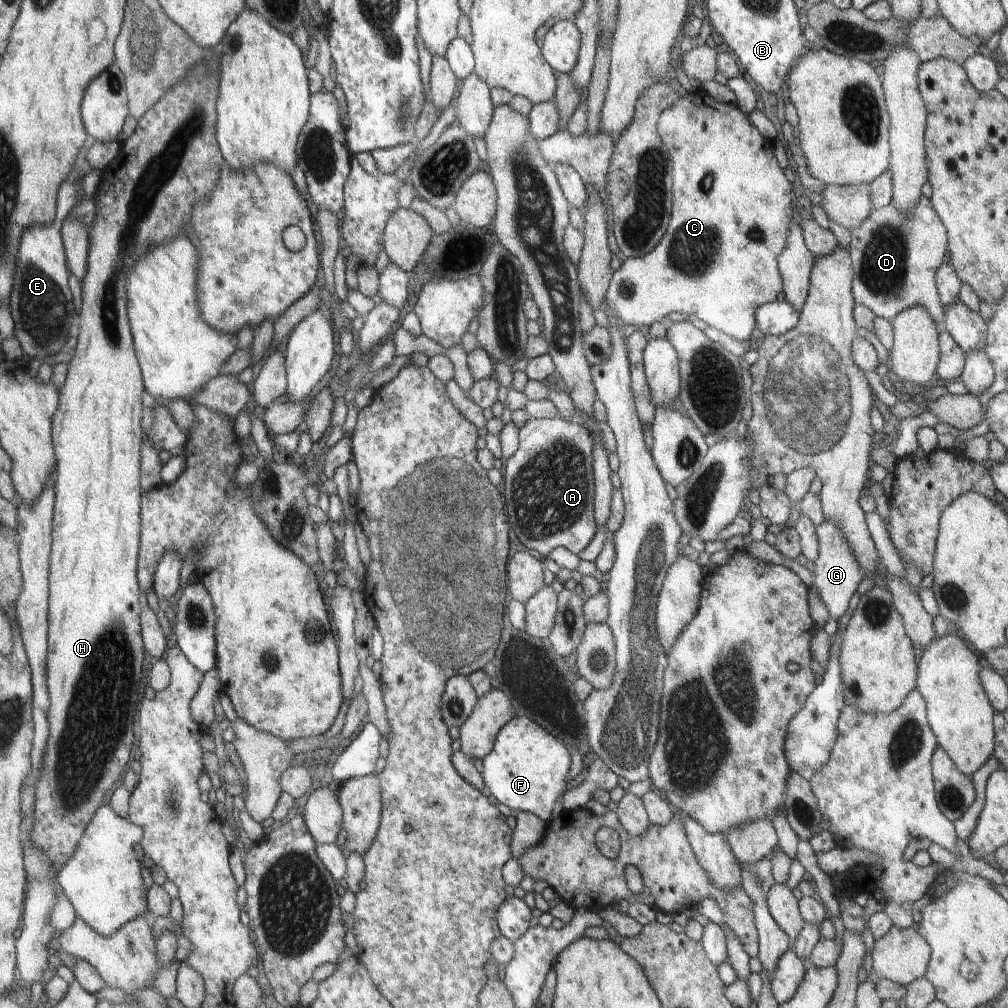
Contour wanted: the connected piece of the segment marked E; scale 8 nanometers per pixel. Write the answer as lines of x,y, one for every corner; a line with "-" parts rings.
95,170
64,181
57,194
57,211
52,224
34,224
24,228
20,238
9,308
15,324
14,336
19,341
23,356
39,360
41,364
53,365
66,356
66,344
76,315
68,286
70,273
61,237
62,222
82,198
90,200
95,196
98,185
99,176

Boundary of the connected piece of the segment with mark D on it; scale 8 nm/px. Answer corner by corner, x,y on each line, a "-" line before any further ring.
922,196
912,212
900,212
900,208
890,202
873,210
860,226
850,232
852,240
848,254
853,272
851,293
854,304
864,305
876,317
889,321
906,308
918,304
924,306
934,324
942,328
945,312
935,276
944,262
948,235
930,199

